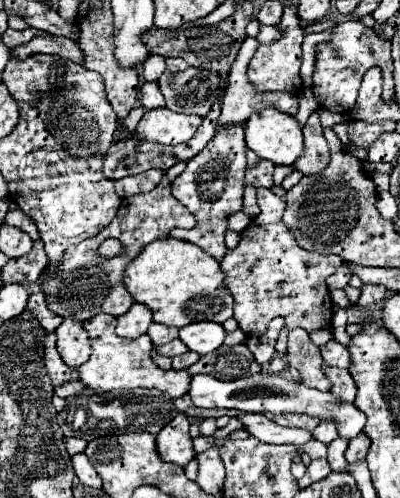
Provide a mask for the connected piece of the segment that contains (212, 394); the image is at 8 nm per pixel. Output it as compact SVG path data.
M257 373L249 379L235 379L235 381L219 381L211 375L195 375L191 381L189 395L197 407L225 407L225 409L239 409L245 413L273 413L273 415L285 415L285 413L305 413L309 417L319 417L323 421L333 421L337 425L339 437L353 439L363 431L365 415L357 411L353 403L345 403L335 399L331 393L317 391L313 387L307 387L301 381L285 379L275 373Z

